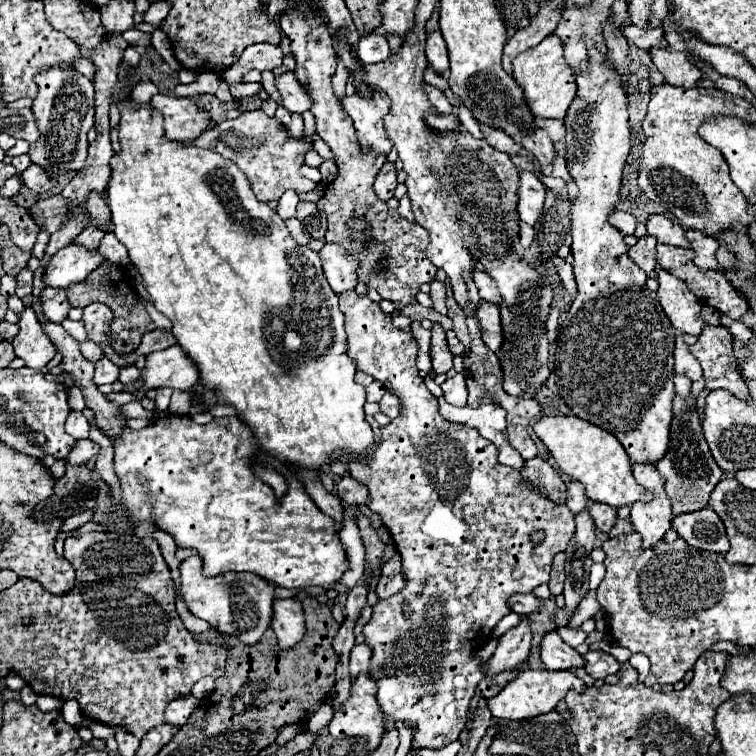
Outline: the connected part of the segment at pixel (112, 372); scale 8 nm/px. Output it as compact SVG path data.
M102 356L96 362L96 372L94 372L94 382L96 384L112 384L114 380L118 380L118 366L114 362L110 362L106 356Z

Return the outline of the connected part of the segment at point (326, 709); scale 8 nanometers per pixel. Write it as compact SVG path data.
M324 703L319 709L307 720L307 729L312 733L318 733L322 728L328 726L333 718L333 708L331 704Z

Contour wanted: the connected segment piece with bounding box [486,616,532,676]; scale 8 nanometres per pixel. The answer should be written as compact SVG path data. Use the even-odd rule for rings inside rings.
M522 616L522 622L508 630L500 640L498 646L494 650L494 654L488 658L488 670L486 676L496 676L500 672L508 672L508 670L516 670L530 654L530 620L526 616Z

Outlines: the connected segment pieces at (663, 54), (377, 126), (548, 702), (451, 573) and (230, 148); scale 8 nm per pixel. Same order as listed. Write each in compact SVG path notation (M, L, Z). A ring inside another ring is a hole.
M670 30L665 34L668 48L660 50L654 48L650 52L656 68L664 76L664 80L672 86L684 86L694 88L704 78L704 72L694 64L696 60L690 58L690 54L684 48L684 38L680 32Z
M376 88L372 90L376 96L372 98L362 98L358 94L346 96L342 100L342 106L344 112L348 112L348 116L354 122L362 152L376 152L386 156L392 150L392 144L384 134L384 116L390 110L390 100Z
M522 670L522 672L518 672L518 676L514 680L510 680L506 684L506 688L502 692L498 692L498 696L492 696L488 700L488 708L490 708L492 716L498 720L524 720L524 718L532 718L542 712L554 710L558 700L564 698L570 688L574 688L578 692L582 692L586 688L586 684L580 678L576 678L576 674L572 670L568 670L568 672Z
M354 290L352 292L344 292L340 294L340 310L344 312L344 330L346 330L346 340L348 340L348 356L356 362L356 368L370 374L374 380L380 380L388 392L396 394L402 400L402 410L400 414L382 428L382 442L376 448L376 452L372 454L372 458L366 464L350 464L350 476L360 482L362 486L368 488L370 492L370 502L368 508L372 512L378 512L382 518L382 524L392 532L392 540L396 544L396 550L402 558L402 576L406 580L406 586L396 592L392 598L388 600L378 600L372 612L370 622L364 626L364 644L368 644L372 648L372 660L370 660L370 676L376 680L378 684L378 692L376 692L376 700L382 708L382 712L392 720L392 722L402 722L402 724L410 724L410 728L414 730L414 738L412 738L412 748L422 750L422 748L442 748L454 740L458 740L466 720L468 720L468 710L470 710L470 700L474 696L476 684L484 678L482 672L482 660L476 658L476 650L492 638L492 630L494 626L510 612L510 604L508 598L514 594L528 594L532 592L536 586L544 584L550 580L550 568L552 568L552 558L558 552L564 552L564 548L568 546L568 542L572 540L574 534L574 516L566 506L558 506L554 502L550 502L548 498L532 492L526 488L526 484L520 482L520 472L508 466L502 466L496 460L496 446L490 440L484 440L476 428L470 426L460 426L460 424L450 424L448 420L444 420L438 414L438 402L436 396L426 388L424 380L418 376L418 368L416 368L416 354L418 354L418 344L414 340L412 334L406 334L398 328L392 326L390 314L384 314L380 310L380 306L376 302L372 302L368 296L358 296ZM534 530L544 532L544 546L536 546L530 540L530 534ZM404 604L410 606L410 618L404 616Z
M262 110L242 112L236 120L226 120L208 128L206 132L202 132L202 136L192 142L192 146L214 150L220 156L236 162L236 166L248 176L254 196L260 202L278 200L286 190L296 190L298 194L302 194L314 186L314 182L304 178L298 170L308 150L304 140L288 136L284 126L274 118L268 118Z

